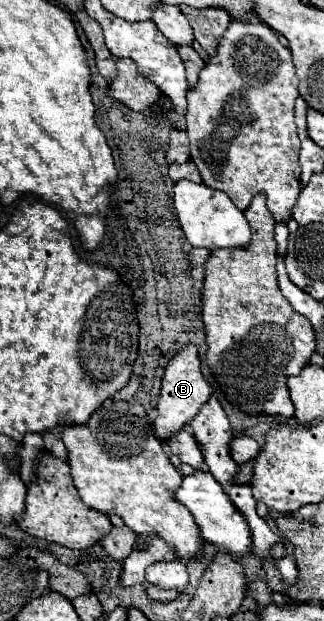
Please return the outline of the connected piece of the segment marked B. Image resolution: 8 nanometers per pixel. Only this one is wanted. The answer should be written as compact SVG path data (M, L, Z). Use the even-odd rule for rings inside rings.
M184 346L166 366L166 374L162 378L162 390L158 398L158 418L154 420L154 432L160 438L160 442L168 442L172 434L178 434L184 426L188 426L202 404L210 398L210 386L204 380L200 372L200 358L196 346Z

